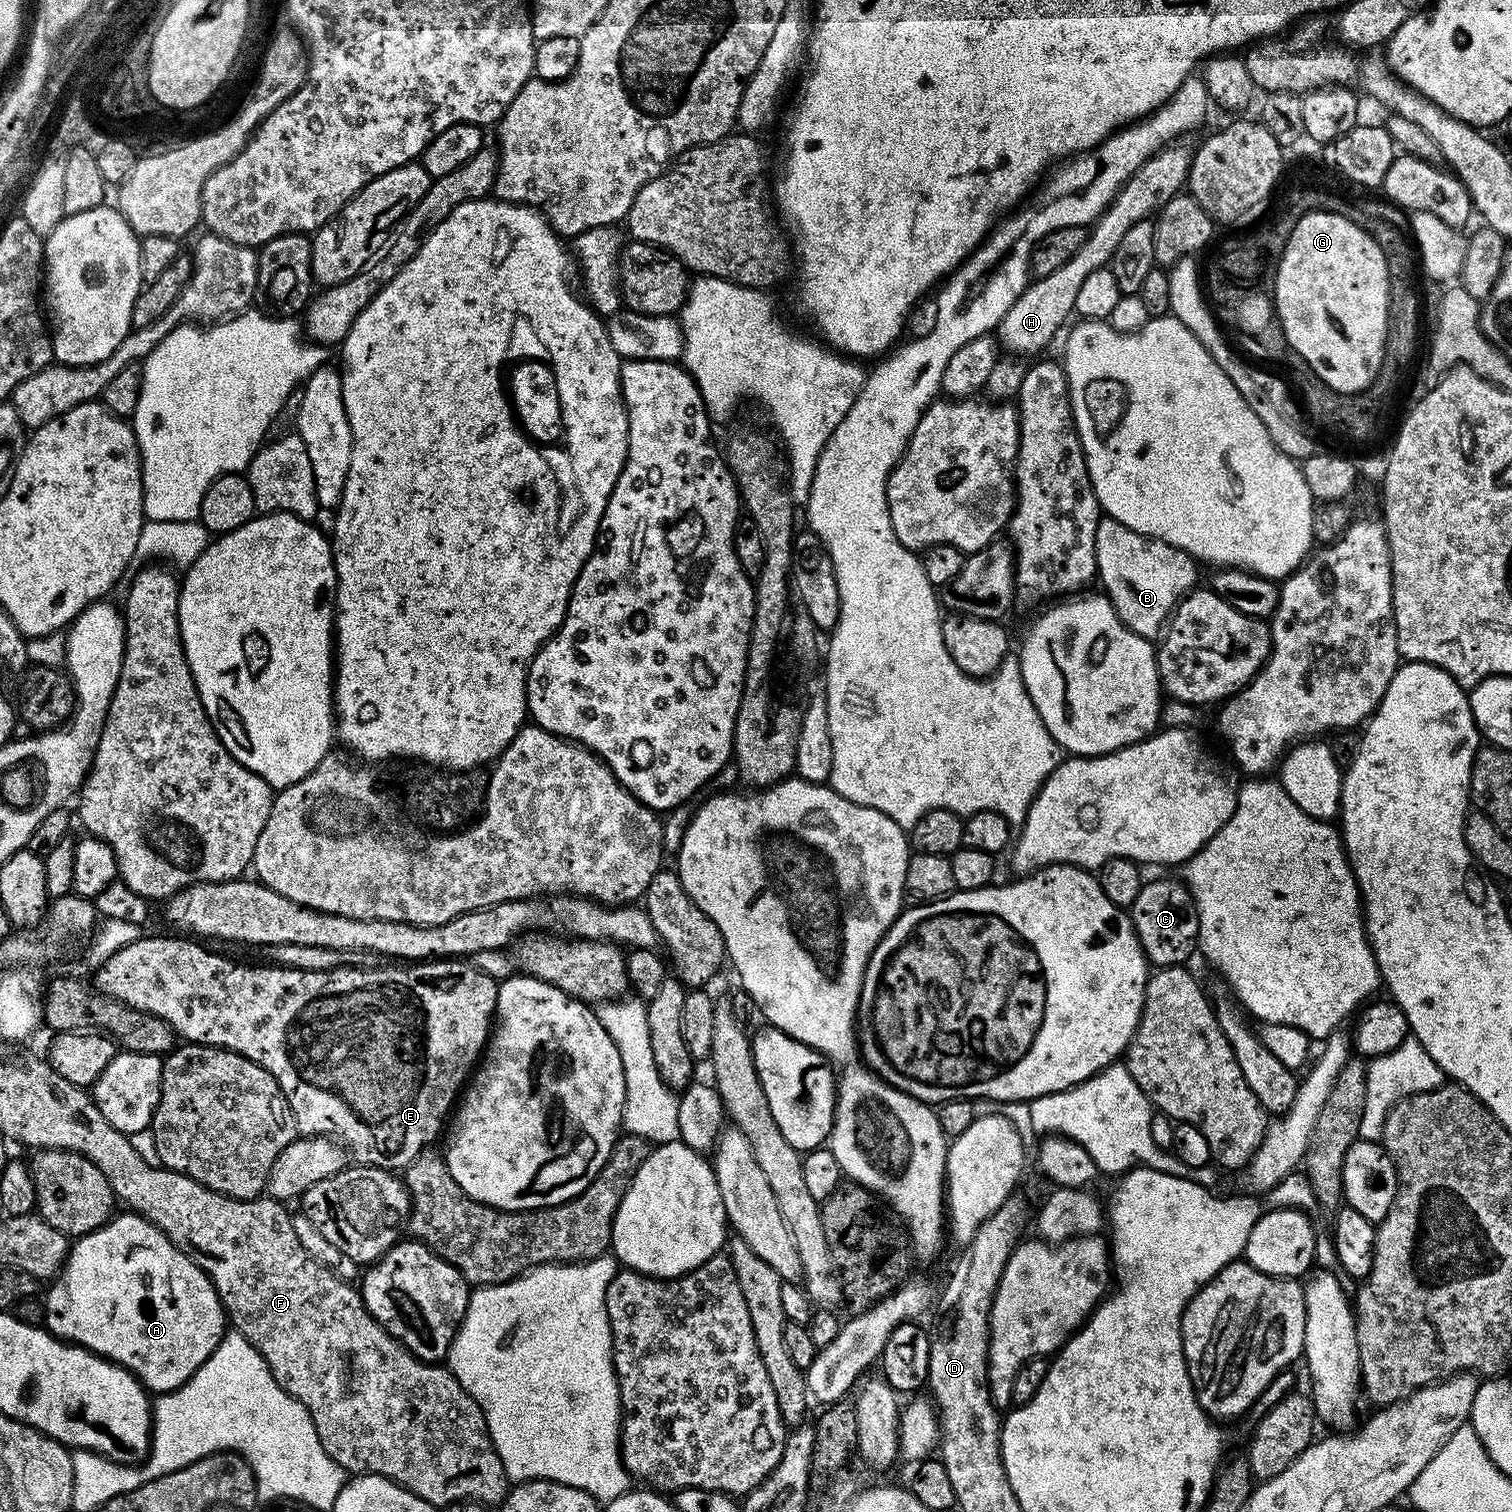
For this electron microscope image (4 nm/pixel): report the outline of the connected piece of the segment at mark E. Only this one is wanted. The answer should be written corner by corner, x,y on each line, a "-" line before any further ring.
144,934
139,940
132,942
118,950
116,954
112,954
110,958
106,958
106,962
102,962
100,968
95,969
94,987
96,991
101,992
104,996
114,998
118,1002
122,1002
126,1006
130,1006
134,1010
146,1010
146,1014
154,1014
158,1018
162,1018
162,1022
166,1022
174,1031
181,1041
189,1044
209,1044
215,1048
225,1048
231,1052
242,1054
246,1058
250,1058
250,1062
254,1062
258,1066
262,1066
262,1070
270,1070
270,1074
274,1074
274,1078
278,1082
278,1086
282,1090
282,1094
286,1094
286,1102
290,1102
290,1110
296,1119
296,1130
301,1137
305,1136
326,1136
329,1138
339,1138
342,1141
343,1147
349,1153
352,1152
357,1156
359,1163
364,1166
373,1168
386,1168
389,1170
403,1170
407,1168
410,1162
414,1162
414,1158
421,1156
424,1151
431,1149
432,1144
440,1136
440,1131
445,1131
446,1121
449,1119
450,1113
453,1111
454,1105
457,1103
458,1097
461,1095
462,1089
467,1085
474,1069
477,1067
478,1061
481,1059
482,1053
490,1039
490,1033
494,1027
494,1017
496,1014
496,990
498,981
490,978
486,974
482,974
482,970
478,970
471,962
465,962
460,958
436,958
431,962
416,962
411,966
392,966
396,968
383,968
377,966
374,968
366,968
363,966
345,966
342,968
327,968
326,970
302,970
301,968
285,968
283,966
264,966
268,968
251,968
248,964
239,964
236,960
231,960
228,956
219,956
216,952
211,952
208,948
203,948
201,941
196,938
185,938
180,934
172,934
176,936
149,936

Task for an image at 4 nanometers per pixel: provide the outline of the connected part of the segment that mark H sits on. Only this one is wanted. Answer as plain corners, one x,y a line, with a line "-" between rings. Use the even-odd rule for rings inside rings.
1173,142
1151,156
1120,187
1120,193
1100,215
1099,220
1091,225
1086,242
1082,242
1078,254
1074,254
1066,266
1054,270
1054,274
1046,274
1029,283
1018,302
1006,310
1002,322
994,329
999,347
1005,353
1021,358
1032,358
1040,354
1035,352
1042,351
1055,338
1056,331
1064,323
1069,323
1068,315
1071,317
1076,310
1074,298
1078,298
1078,290
1082,290
1086,278
1093,276
1100,268
1111,265
1114,250
1118,250
1118,244
1126,232
1138,222
1149,219
1163,204
1170,202
1170,198
1181,195
1188,183
1188,171
1194,153
1193,145
1184,143
1188,142

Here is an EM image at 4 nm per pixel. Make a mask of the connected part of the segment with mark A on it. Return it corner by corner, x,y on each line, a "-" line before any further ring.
131,1210
122,1212
113,1215
112,1219
103,1224
101,1228
79,1237
69,1247
68,1259
64,1261
64,1266
55,1279
47,1285
47,1288
49,1287
48,1293
42,1296
44,1306
43,1327
51,1332
57,1340
75,1344
77,1348
85,1348
88,1352
94,1352
98,1356
103,1356
105,1360
111,1360
112,1363
119,1364
120,1367
132,1373
149,1393
172,1392
175,1388
182,1387
204,1365
206,1358
210,1358
210,1354
214,1354
214,1350
224,1341
226,1313
223,1306
220,1305
220,1295
216,1293
216,1287
212,1285
212,1279
185,1252
175,1248
170,1242
170,1238
166,1238
166,1234
162,1234
162,1230
158,1230
158,1226
154,1226
151,1220
144,1216
138,1216

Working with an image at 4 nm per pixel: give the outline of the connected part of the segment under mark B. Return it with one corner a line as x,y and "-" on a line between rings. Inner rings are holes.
1101,515
1094,534
1094,550
1098,580
1104,583
1103,591
1116,607
1120,621
1139,636
1159,637
1178,601
1197,587
1198,564
1188,553
1138,534
1110,515

